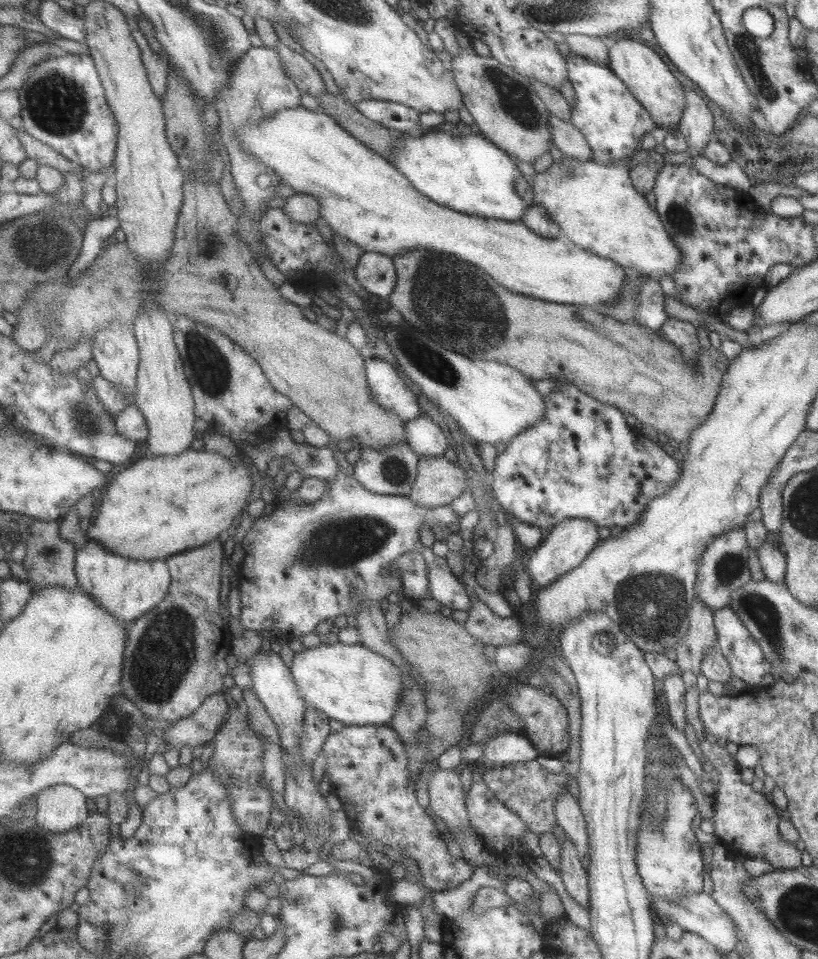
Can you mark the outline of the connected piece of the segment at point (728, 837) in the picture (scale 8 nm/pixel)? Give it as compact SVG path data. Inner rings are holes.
M696 685L687 687L684 694L684 713L686 721L691 724L702 756L709 760L718 774L717 792L713 794L714 836L719 844L729 844L735 850L743 850L749 858L761 858L773 869L795 869L801 867L801 853L796 850L795 844L784 842L778 833L779 811L772 804L770 798L763 793L755 792L750 785L740 778L739 766L735 757L726 750L717 749L705 740L705 730L698 717L698 695Z

